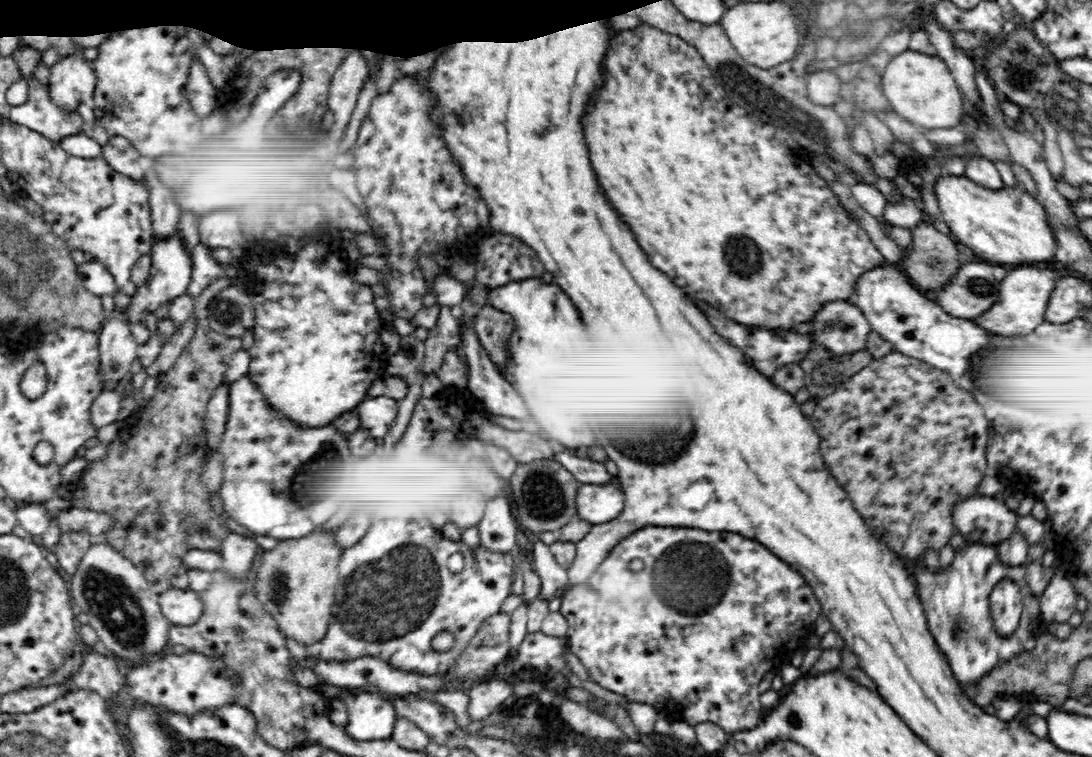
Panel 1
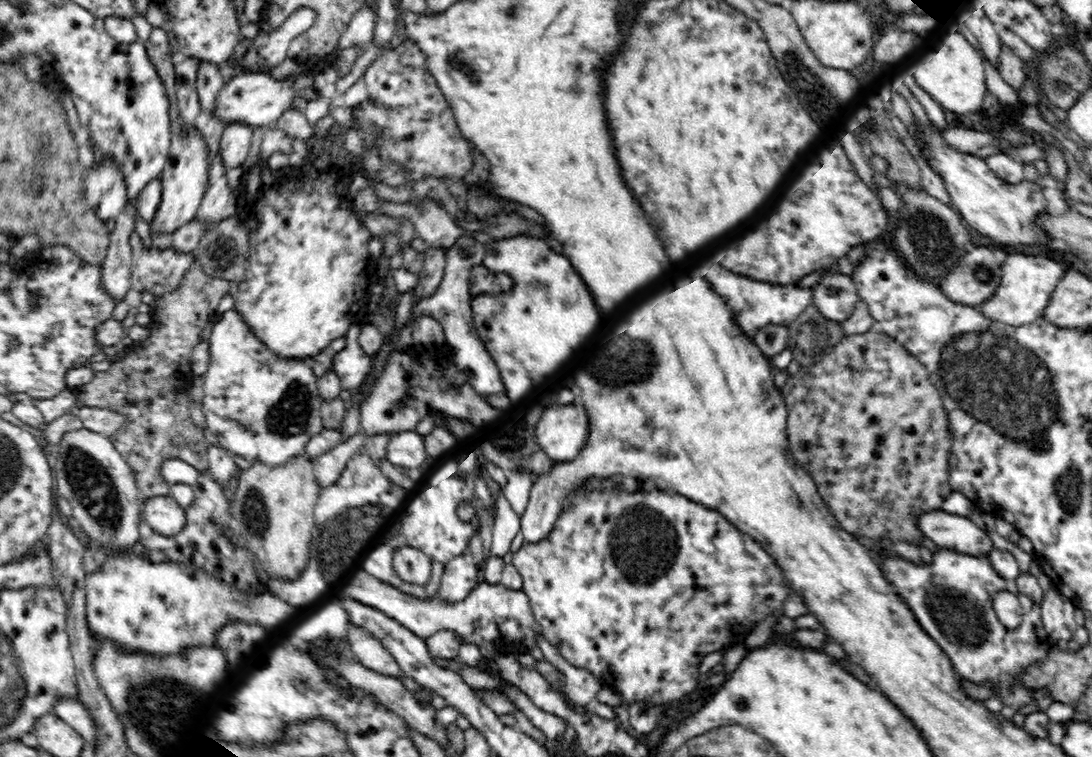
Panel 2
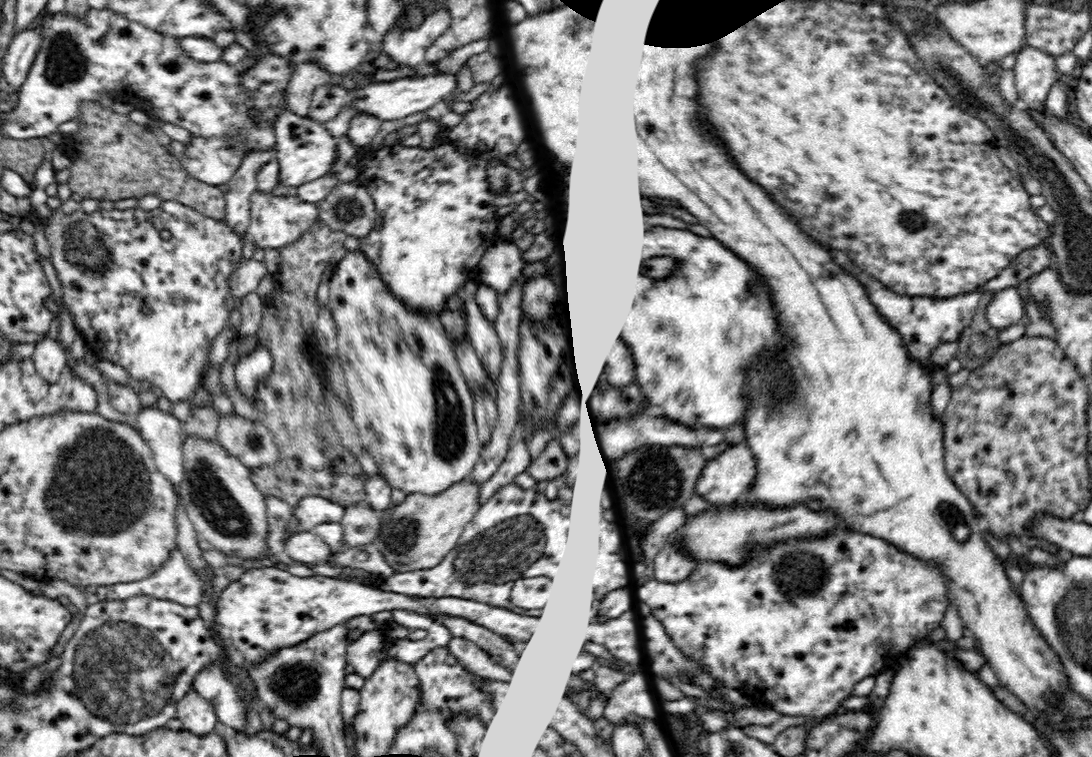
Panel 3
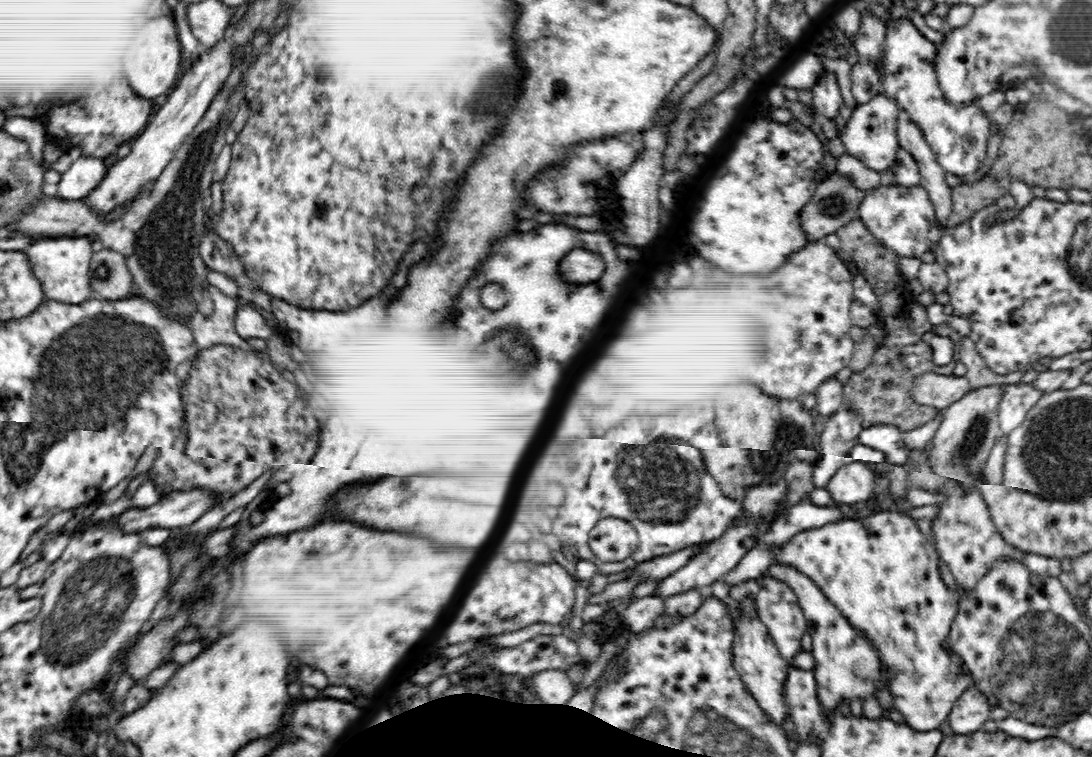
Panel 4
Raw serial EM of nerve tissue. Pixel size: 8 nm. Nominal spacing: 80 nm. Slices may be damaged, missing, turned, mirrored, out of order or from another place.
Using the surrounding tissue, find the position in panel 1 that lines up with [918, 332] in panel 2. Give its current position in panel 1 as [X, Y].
[931, 345]

